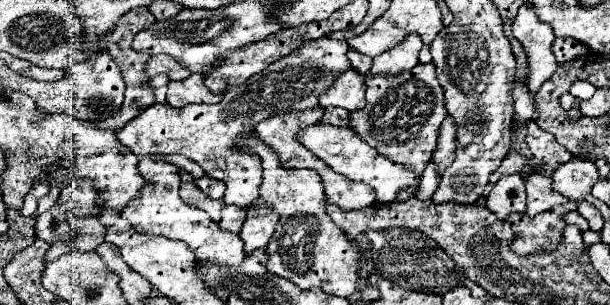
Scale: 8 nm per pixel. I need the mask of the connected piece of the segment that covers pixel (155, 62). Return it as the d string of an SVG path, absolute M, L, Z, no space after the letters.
M168 55L150 57L150 61L144 67L144 73L146 73L146 77L154 77L154 75L160 75L160 73L166 73L174 81L180 81L180 79L190 75L188 69L184 69L182 65L176 65L176 61L172 61L172 57L168 57Z

